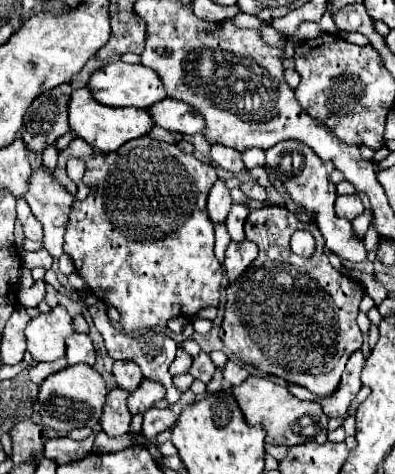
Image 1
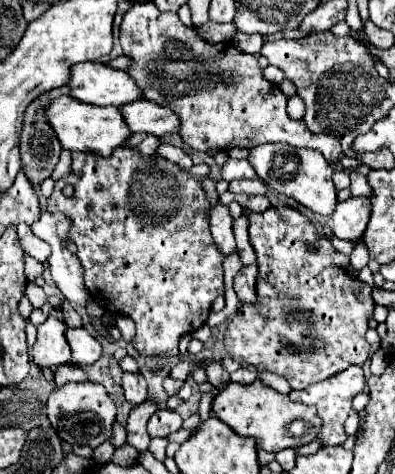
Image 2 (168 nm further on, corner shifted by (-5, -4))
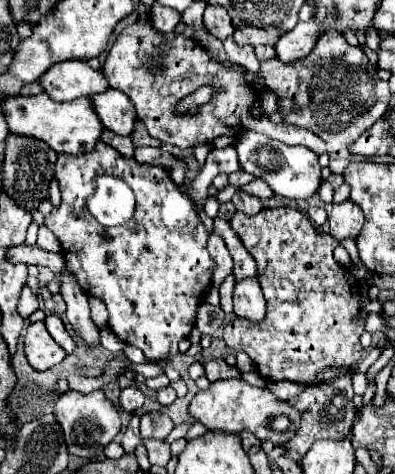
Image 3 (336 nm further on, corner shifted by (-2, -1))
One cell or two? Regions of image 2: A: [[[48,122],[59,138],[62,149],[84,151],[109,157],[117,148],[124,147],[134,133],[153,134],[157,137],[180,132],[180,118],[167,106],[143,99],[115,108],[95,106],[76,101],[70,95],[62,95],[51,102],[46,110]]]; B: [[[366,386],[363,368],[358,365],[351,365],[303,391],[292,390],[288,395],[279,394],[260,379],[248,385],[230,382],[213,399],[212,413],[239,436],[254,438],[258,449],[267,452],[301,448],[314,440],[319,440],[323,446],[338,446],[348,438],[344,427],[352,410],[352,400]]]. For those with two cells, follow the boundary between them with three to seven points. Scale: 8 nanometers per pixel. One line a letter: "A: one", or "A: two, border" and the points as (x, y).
A: two, border (120, 108), (119, 111), (123, 116), (126, 126), (133, 133)
B: two, border (287, 395), (315, 409), (321, 422), (318, 439)

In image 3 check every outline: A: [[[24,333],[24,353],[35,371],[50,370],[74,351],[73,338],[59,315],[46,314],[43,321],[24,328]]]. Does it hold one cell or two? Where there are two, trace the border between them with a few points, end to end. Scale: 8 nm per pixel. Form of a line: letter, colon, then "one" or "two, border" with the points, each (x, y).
A: two, border (43, 321), (47, 333), (67, 353)

